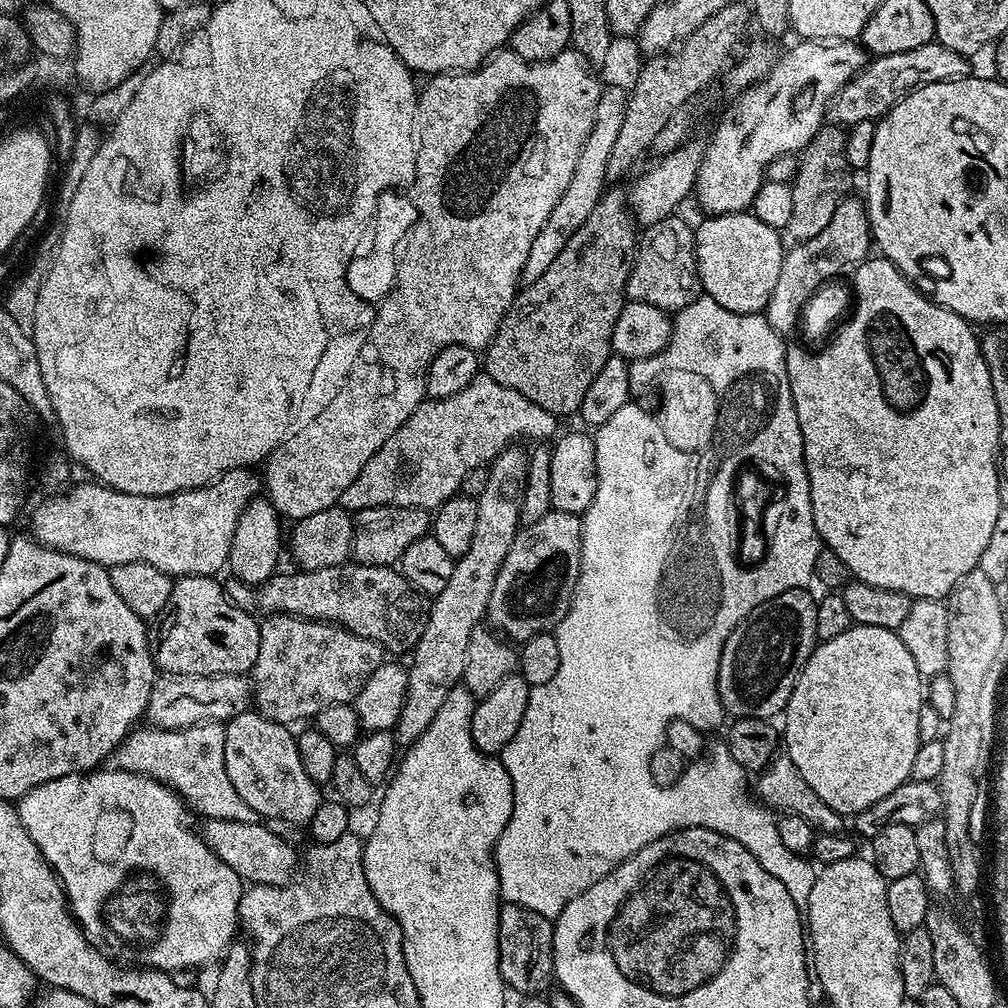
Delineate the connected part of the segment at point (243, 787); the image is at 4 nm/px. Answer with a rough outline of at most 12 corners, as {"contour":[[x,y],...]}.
{"contour":[[255,710],[224,724],[231,785],[307,826],[322,799],[297,737]]}

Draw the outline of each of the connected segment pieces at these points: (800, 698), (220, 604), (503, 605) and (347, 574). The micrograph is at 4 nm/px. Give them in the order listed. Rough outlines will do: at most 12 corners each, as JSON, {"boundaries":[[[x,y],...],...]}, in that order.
{"boundaries":[[[899,631],[821,640],[782,713],[806,786],[855,818],[912,775]],[[182,576],[152,658],[169,677],[251,673],[257,617]],[[580,516],[517,532],[487,623],[552,632],[580,577]],[[395,567],[236,580],[257,613],[337,624],[411,653],[429,601]]]}

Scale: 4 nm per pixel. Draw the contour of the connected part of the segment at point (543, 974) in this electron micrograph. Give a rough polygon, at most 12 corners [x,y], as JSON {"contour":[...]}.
{"contour":[[504,904],[500,973],[521,997],[554,980],[553,921]]}

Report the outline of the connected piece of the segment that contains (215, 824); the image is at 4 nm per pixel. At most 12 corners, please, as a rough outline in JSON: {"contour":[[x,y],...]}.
{"contour":[[203,821],[241,881],[293,881],[297,849],[262,822]]}

